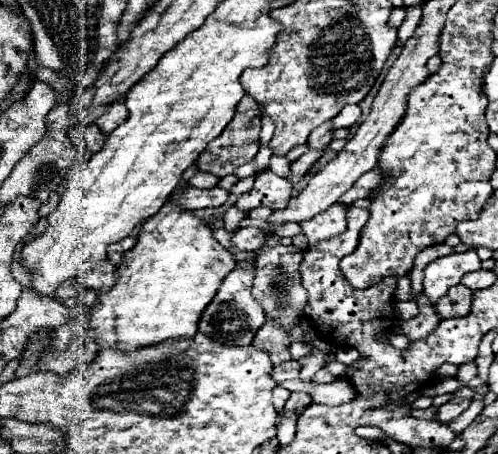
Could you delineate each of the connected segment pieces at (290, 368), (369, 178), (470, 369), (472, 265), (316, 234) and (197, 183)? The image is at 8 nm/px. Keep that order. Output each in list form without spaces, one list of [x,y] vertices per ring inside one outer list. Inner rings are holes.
[[[291,359],[291,361],[285,361],[285,363],[277,365],[277,367],[273,367],[271,377],[273,377],[277,383],[281,383],[281,381],[285,381],[285,379],[295,379],[295,377],[299,375],[299,371],[301,371],[301,363]]]
[[[373,169],[373,171],[369,171],[369,173],[365,173],[365,175],[361,175],[357,181],[355,181],[355,189],[373,189],[373,187],[377,187],[379,183],[381,183],[381,173],[377,171],[377,169]]]
[[[465,363],[465,365],[459,365],[459,371],[455,375],[455,381],[463,387],[463,385],[469,385],[469,381],[473,381],[475,375],[477,375],[475,363]]]
[[[473,249],[465,253],[453,253],[447,257],[439,257],[425,267],[423,295],[429,299],[429,303],[435,305],[441,297],[447,295],[449,287],[461,281],[461,277],[467,271],[477,271],[477,269],[481,269],[481,259],[477,257]]]
[[[335,203],[333,207],[329,207],[329,211],[323,211],[321,215],[317,215],[317,219],[301,223],[303,235],[309,241],[309,249],[321,243],[323,239],[341,235],[345,231],[345,213],[347,213],[347,207],[341,203]]]
[[[197,173],[197,175],[193,175],[193,177],[191,177],[189,185],[193,185],[193,187],[213,187],[213,185],[217,185],[217,181],[219,181],[219,177],[215,179],[215,175]]]

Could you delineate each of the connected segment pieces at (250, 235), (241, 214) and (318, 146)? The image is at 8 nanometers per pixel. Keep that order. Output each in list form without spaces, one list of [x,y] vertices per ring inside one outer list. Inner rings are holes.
[[[237,229],[231,235],[231,245],[239,251],[255,251],[265,243],[261,229]]]
[[[229,207],[227,211],[225,211],[225,229],[231,233],[231,231],[235,231],[237,227],[239,227],[239,221],[241,219],[245,219],[247,217],[247,213],[245,211],[239,211],[237,207]]]
[[[329,123],[321,125],[317,131],[313,131],[313,135],[309,135],[307,139],[307,149],[309,151],[323,151],[331,141],[331,131],[329,131]]]

